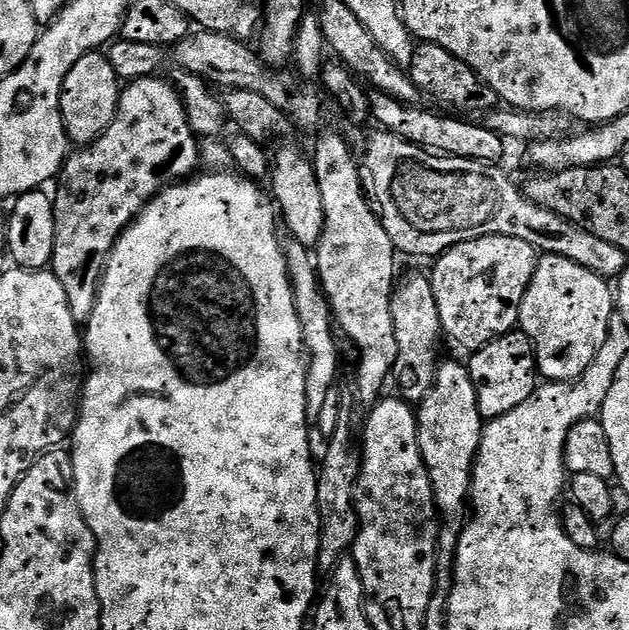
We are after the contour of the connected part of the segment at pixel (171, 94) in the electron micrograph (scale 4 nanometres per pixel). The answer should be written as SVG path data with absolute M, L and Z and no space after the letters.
M156 76L128 82L122 88L111 127L103 131L98 141L78 148L59 174L61 194L56 194L54 204L55 241L51 271L63 283L69 306L78 319L88 319L92 315L106 264L121 234L162 189L192 178L198 172L198 134L191 127L181 94L168 80L161 80Z

